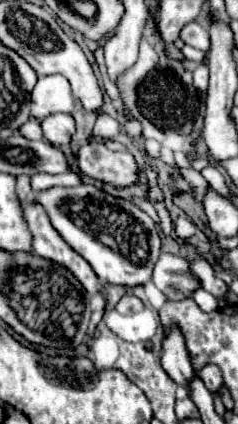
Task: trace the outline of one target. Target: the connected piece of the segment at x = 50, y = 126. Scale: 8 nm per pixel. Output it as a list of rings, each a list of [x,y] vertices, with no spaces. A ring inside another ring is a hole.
[[[55,113],[41,121],[43,135],[53,145],[67,145],[75,133],[75,119],[69,113]]]

